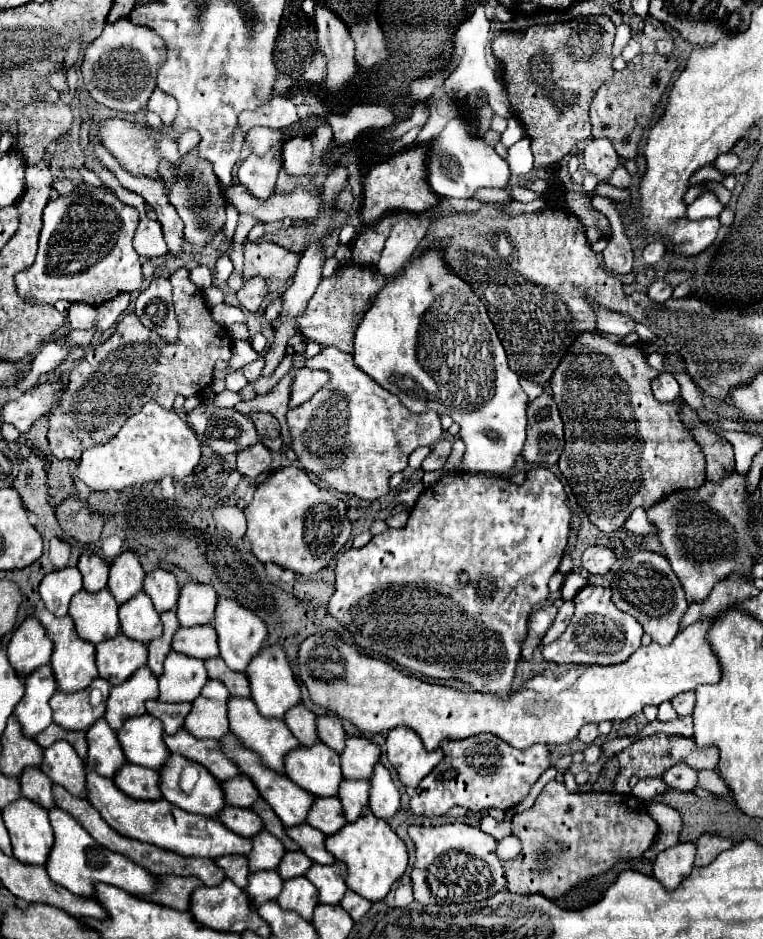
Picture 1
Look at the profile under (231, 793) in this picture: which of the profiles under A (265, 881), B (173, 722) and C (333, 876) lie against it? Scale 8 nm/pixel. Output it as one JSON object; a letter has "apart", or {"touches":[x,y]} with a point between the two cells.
{"A":"apart","B":"apart","C":"apart"}

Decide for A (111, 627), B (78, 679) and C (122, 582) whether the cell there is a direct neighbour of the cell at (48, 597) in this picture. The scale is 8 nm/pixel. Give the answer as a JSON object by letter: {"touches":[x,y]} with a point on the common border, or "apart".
{"A":{"touches":[71,598]},"B":{"touches":[54,613]},"C":"apart"}

